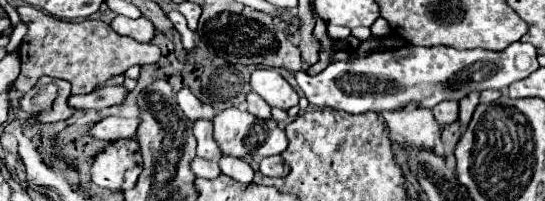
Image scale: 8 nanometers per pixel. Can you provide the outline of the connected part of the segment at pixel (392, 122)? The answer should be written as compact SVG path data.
M409 105L405 111L383 113L383 119L395 141L409 143L417 149L433 149L435 139L441 135L433 113L429 109L417 109L415 105Z

